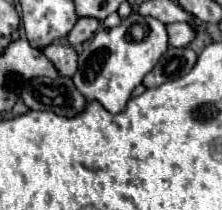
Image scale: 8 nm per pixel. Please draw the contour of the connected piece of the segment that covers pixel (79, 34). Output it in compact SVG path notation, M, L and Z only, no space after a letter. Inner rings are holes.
M80 18L76 22L76 26L72 28L72 32L68 34L70 44L76 46L76 44L82 44L82 42L90 40L94 36L94 32L98 30L98 26L100 26L100 22L94 20L94 18Z

